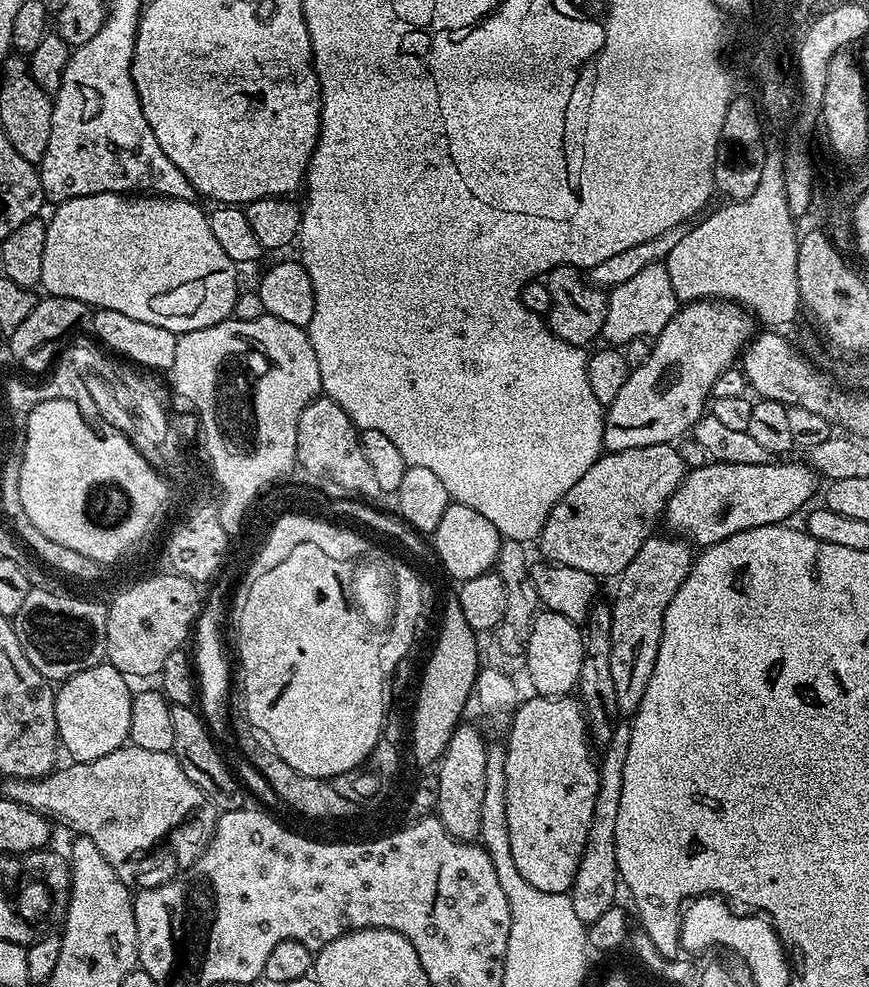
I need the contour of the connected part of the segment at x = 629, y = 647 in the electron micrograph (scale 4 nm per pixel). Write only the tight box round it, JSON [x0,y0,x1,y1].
[610,534,694,714]

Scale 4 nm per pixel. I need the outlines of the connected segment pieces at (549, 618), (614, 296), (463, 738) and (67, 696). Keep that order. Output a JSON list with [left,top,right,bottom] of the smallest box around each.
[[526,610,585,696],[600,263,678,346],[435,722,489,842],[55,662,134,764]]

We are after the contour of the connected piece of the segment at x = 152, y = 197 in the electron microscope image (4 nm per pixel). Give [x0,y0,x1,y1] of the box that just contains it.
[40,192,238,334]

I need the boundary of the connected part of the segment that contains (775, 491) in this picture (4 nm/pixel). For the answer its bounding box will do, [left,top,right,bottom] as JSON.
[663,462,818,546]

